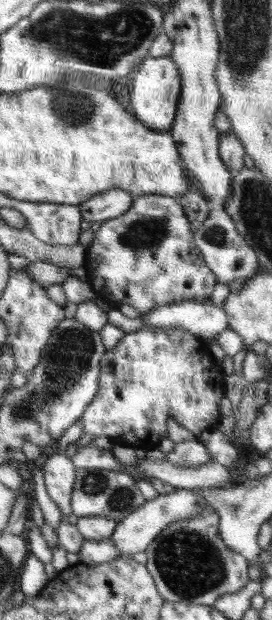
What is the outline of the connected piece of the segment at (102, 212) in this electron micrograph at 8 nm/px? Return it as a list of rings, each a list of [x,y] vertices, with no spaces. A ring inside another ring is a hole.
[[[119,188],[108,190],[82,202],[80,208],[83,222],[105,222],[123,214],[133,202],[134,197]]]

